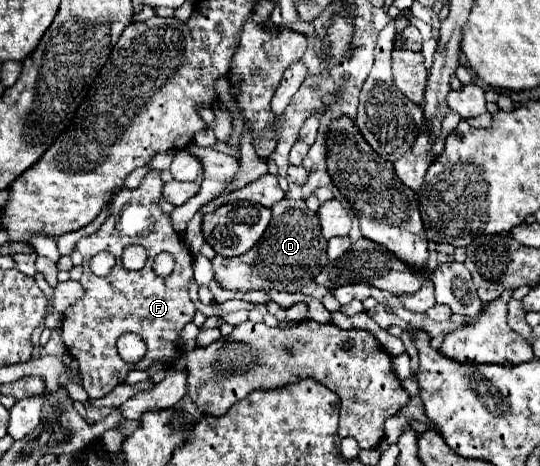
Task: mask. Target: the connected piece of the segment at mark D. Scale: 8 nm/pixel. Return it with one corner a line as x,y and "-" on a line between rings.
282,199
272,205
272,221
262,235
262,239
242,257
222,257
212,259
214,279
232,291
250,289
276,289
286,293
296,293
300,287
314,281
314,277
328,263
326,239
320,231
320,221
314,211
306,207
304,201

